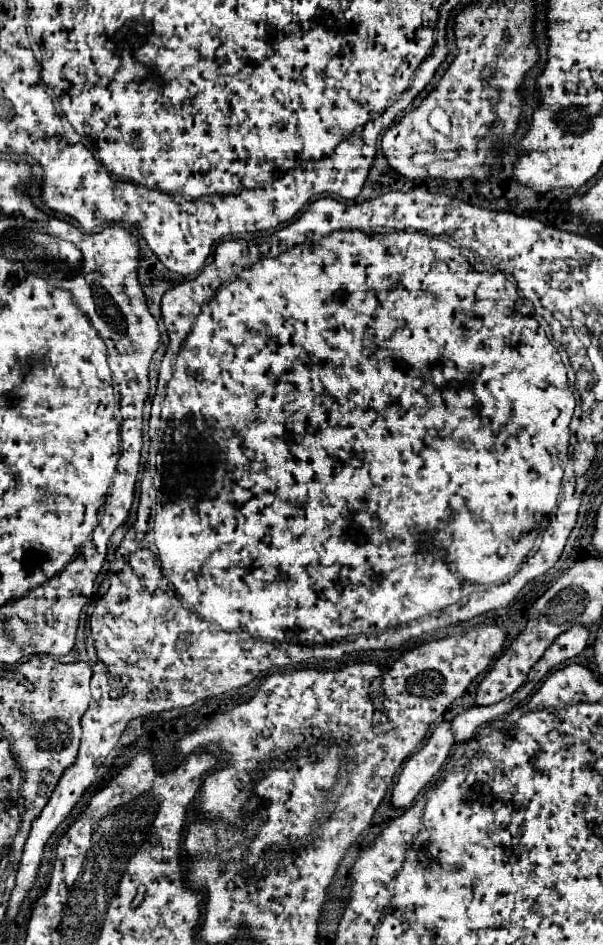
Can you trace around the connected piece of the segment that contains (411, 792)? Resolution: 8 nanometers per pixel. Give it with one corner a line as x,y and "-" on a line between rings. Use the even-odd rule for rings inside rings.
447,721
437,723
433,735
427,739
425,747
407,759
391,795
391,805
395,809
409,807
417,793
433,779
433,775
445,763
449,749
453,745
453,733

